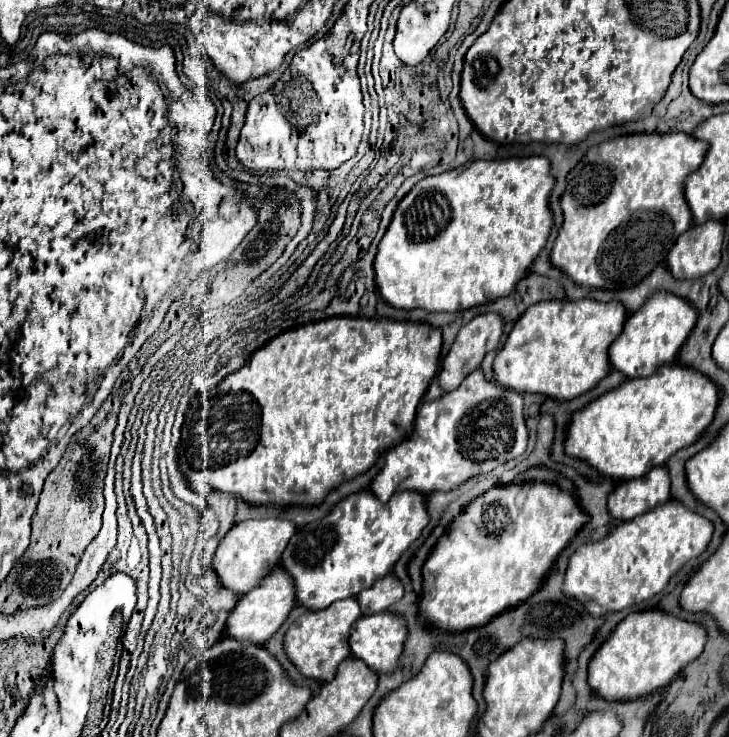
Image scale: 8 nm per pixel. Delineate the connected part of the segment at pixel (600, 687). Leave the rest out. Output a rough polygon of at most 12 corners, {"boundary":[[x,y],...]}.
{"boundary":[[633,612],[589,660],[609,702],[643,698],[703,652],[707,632]]}

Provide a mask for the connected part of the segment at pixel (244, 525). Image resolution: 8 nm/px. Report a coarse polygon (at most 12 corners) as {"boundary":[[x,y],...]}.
{"boundary":[[245,520],[219,542],[213,568],[235,594],[279,566],[295,524]]}

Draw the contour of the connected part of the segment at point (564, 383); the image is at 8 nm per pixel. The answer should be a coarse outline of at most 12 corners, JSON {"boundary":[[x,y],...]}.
{"boundary":[[545,300],[493,376],[573,400],[609,374],[621,302]]}

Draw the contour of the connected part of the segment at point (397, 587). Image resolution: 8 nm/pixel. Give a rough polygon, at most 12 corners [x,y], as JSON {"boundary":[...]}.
{"boundary":[[393,574],[361,592],[361,614],[385,612],[401,600],[403,584]]}

